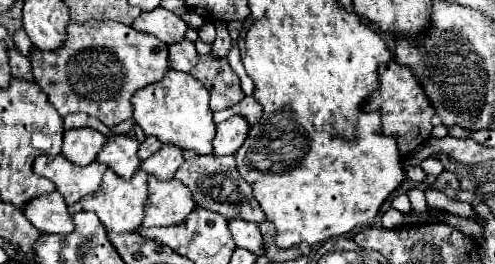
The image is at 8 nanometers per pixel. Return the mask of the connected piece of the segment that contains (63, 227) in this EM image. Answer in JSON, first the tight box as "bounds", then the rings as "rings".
{"bounds":[23,191,75,233],"rings":[[[57,191],[35,197],[23,207],[23,213],[41,233],[71,233],[71,229],[75,229],[67,205]]]}

